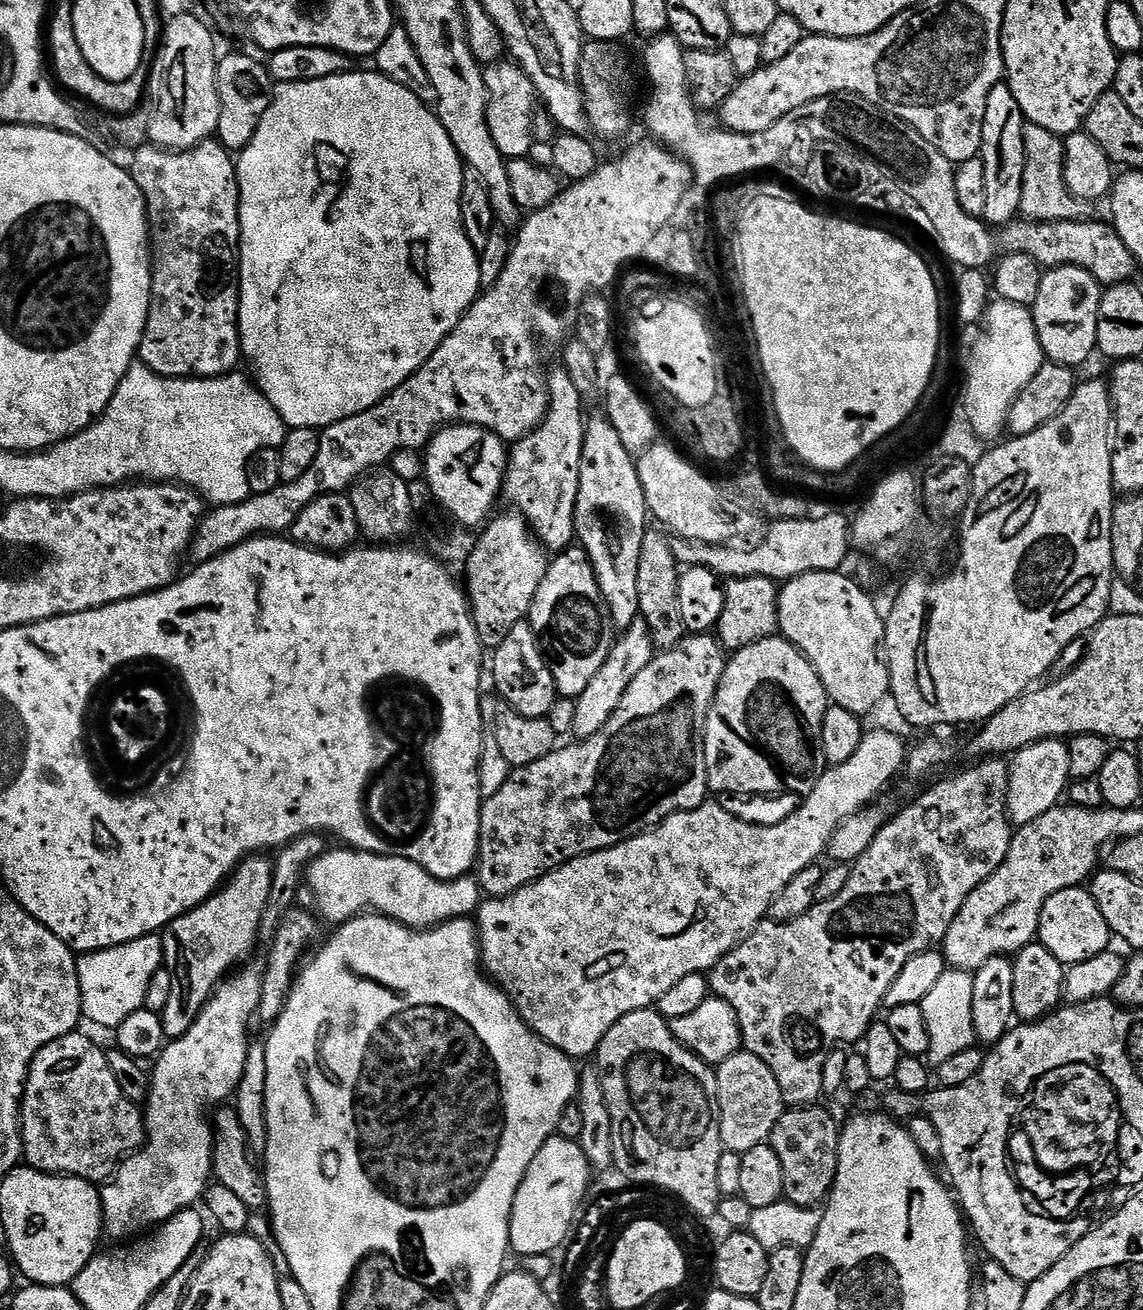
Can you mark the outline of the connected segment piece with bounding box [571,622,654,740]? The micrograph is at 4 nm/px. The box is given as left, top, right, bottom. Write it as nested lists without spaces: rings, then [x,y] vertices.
[[[634,623],[629,628],[623,629],[619,636],[613,643],[612,649],[609,650],[606,662],[602,662],[602,670],[598,670],[598,674],[590,678],[590,686],[586,686],[586,690],[582,690],[582,694],[575,697],[576,709],[571,735],[576,740],[585,740],[598,734],[598,730],[606,726],[614,710],[618,710],[618,702],[622,702],[622,694],[626,694],[630,682],[634,682],[634,678],[642,674],[646,666],[650,666],[654,655],[654,645],[645,624]]]

